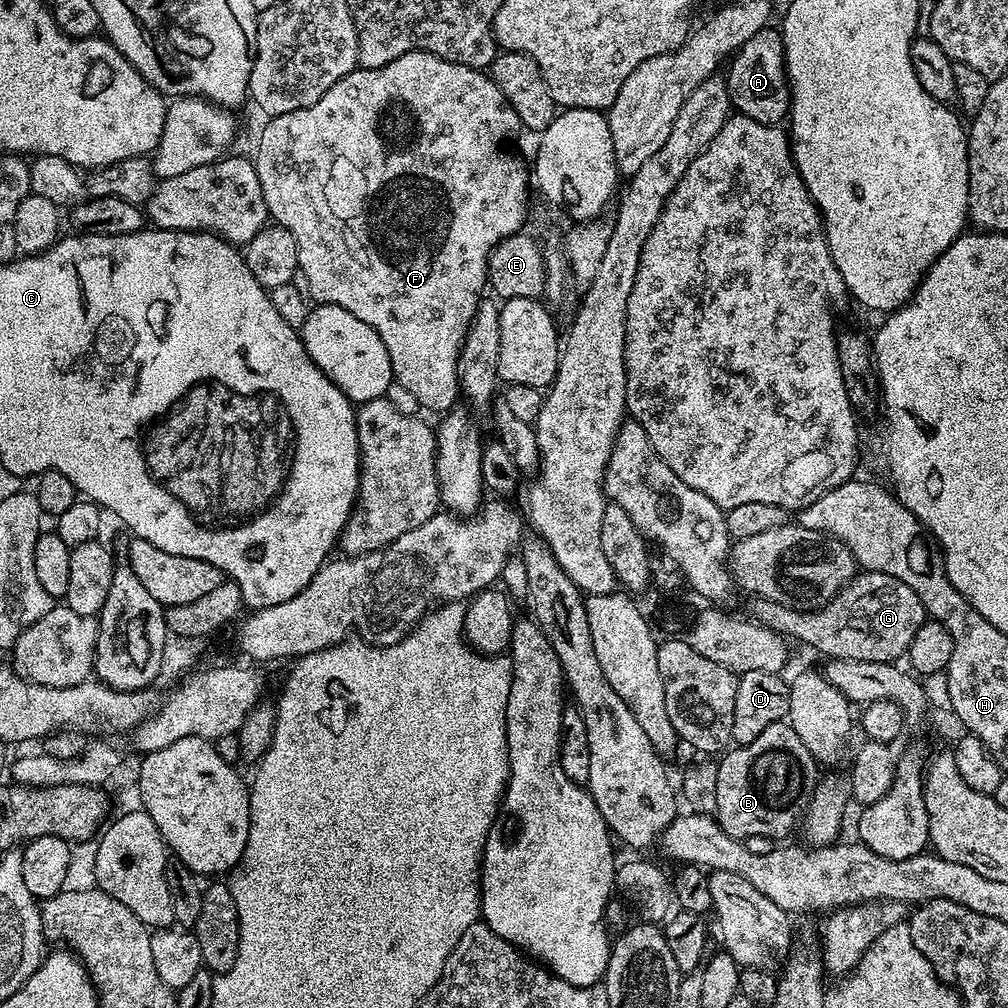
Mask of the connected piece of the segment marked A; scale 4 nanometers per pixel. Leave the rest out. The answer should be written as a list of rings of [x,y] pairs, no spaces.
[[[775,27],[758,30],[750,42],[736,49],[727,65],[728,97],[732,99],[732,108],[754,122],[779,125],[780,119],[787,117],[792,102],[792,89],[788,87],[788,78],[784,71],[784,37]]]

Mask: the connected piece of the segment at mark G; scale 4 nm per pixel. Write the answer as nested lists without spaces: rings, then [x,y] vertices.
[[[857,571],[851,582],[845,584],[829,604],[812,612],[799,612],[782,606],[782,602],[757,599],[755,603],[755,623],[809,644],[828,660],[879,664],[899,661],[899,656],[901,659],[907,653],[914,634],[926,622],[926,613],[918,594],[914,594],[906,582],[898,582],[898,578],[885,572]]]

